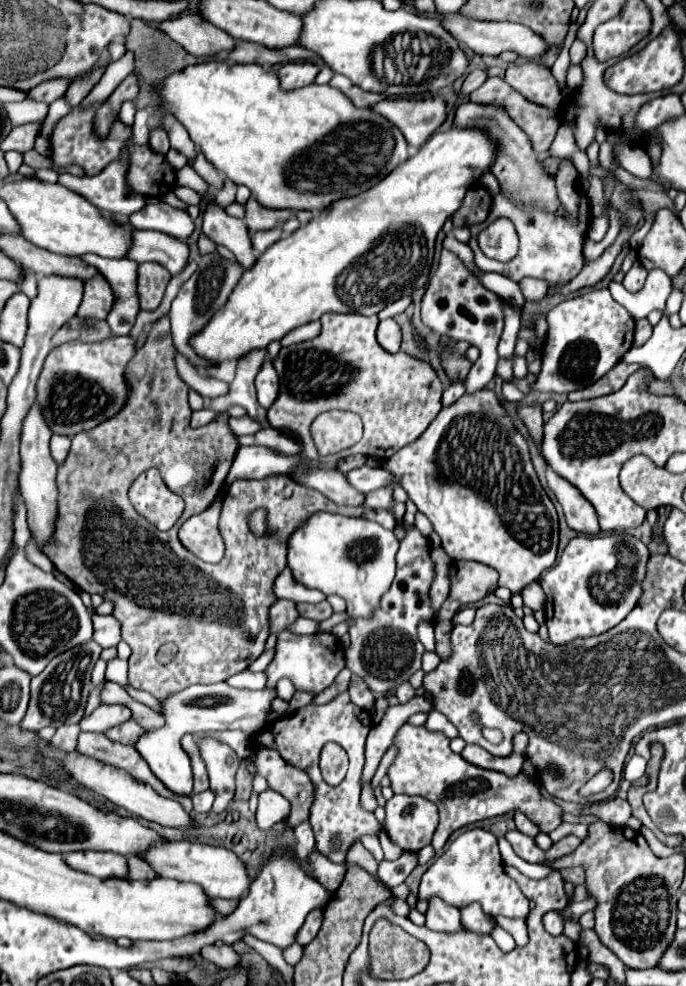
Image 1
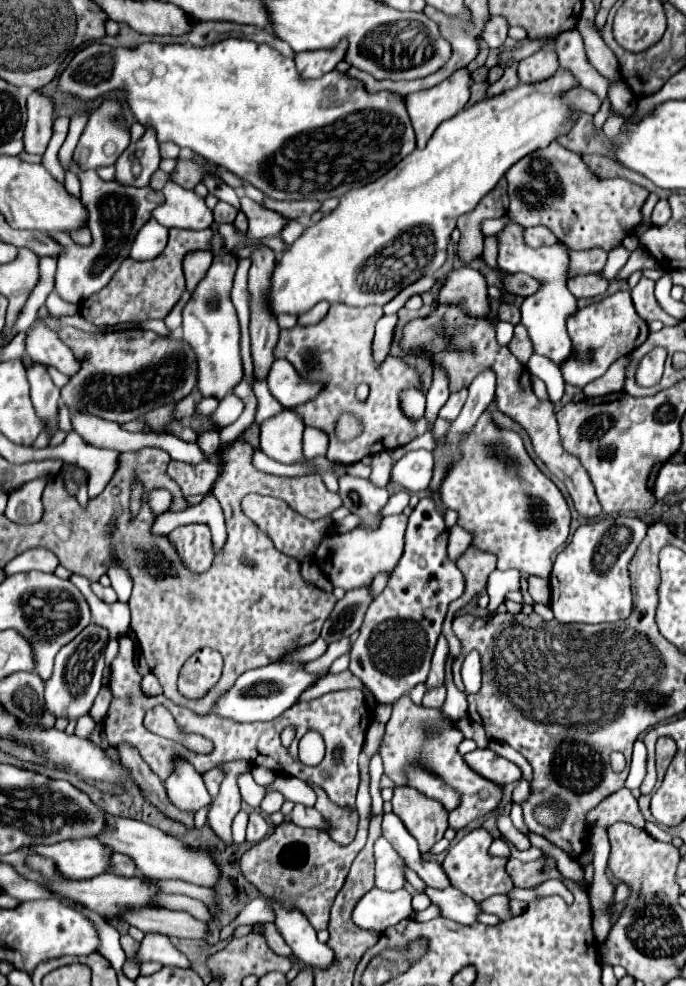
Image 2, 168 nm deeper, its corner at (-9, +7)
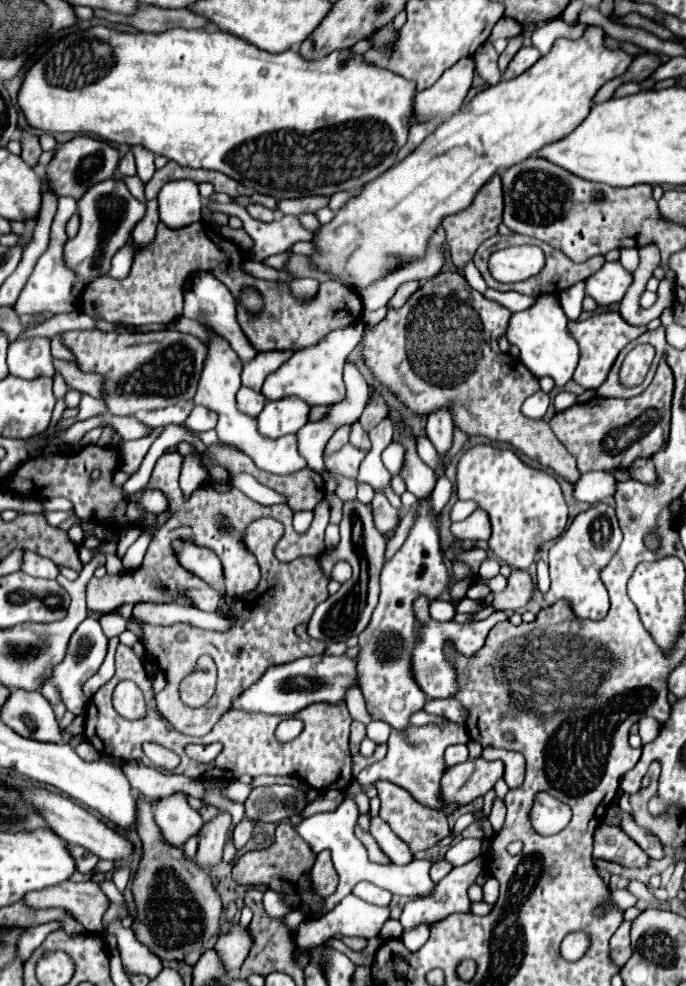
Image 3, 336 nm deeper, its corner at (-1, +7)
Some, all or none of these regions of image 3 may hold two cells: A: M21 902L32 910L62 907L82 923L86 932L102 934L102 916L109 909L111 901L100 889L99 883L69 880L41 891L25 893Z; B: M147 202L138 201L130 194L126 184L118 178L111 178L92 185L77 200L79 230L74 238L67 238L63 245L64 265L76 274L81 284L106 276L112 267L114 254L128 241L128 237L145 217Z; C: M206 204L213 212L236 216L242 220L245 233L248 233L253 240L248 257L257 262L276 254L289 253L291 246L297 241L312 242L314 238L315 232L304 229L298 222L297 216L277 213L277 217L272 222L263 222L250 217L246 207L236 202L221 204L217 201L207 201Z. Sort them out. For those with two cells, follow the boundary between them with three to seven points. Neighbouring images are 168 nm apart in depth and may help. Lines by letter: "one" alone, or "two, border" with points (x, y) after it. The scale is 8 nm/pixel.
A: one
B: one
C: one

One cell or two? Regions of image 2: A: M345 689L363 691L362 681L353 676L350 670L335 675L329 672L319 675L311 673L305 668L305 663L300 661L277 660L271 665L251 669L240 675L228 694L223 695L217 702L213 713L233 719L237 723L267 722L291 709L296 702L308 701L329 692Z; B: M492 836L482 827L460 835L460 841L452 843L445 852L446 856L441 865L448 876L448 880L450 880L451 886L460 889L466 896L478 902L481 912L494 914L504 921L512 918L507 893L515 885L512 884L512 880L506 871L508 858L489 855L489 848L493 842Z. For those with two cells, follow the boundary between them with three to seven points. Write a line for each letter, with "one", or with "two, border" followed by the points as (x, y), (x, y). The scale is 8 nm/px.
A: two, border (320, 675), (298, 698), (299, 700)
B: two, border (506, 895), (501, 893), (492, 894), (479, 904)

